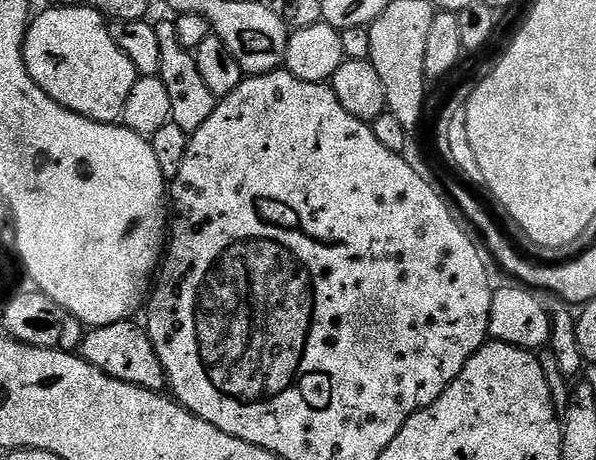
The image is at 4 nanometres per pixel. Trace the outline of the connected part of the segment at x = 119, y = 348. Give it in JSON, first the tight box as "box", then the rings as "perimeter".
{"box":[80,320,167,392],"perimeter":[[[121,320],[103,328],[90,328],[82,337],[80,355],[82,359],[104,370],[112,378],[135,384],[144,390],[162,392],[167,387],[164,366],[152,346],[145,327],[141,323],[134,323],[130,320]]]}

